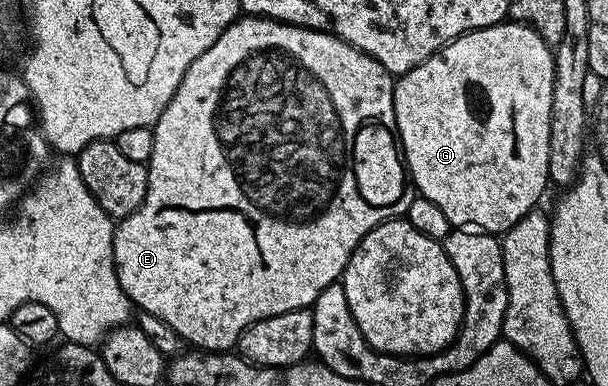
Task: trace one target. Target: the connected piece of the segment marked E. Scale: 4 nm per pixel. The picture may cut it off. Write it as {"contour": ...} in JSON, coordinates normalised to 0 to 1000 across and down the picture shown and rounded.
{"contour":[[[428,41],[391,44],[390,54],[372,73],[367,93],[360,93],[360,104],[354,104],[354,114],[347,114],[347,124],[340,124],[340,135],[334,135],[334,145],[327,145],[327,155],[321,155],[311,168],[301,207],[294,207],[294,228],[288,228],[288,249],[281,249],[275,280],[268,280],[262,311],[248,329],[255,352],[255,383],[250,389],[242,422],[245,464],[242,466],[242,492],[235,508],[235,523],[219,549],[211,554],[207,565],[197,567],[191,578],[186,601],[189,705],[196,715],[196,736],[212,772],[214,785],[227,806],[247,811],[250,819],[260,821],[268,839],[278,842],[299,883],[313,899],[326,907],[354,907],[359,912],[382,909],[388,899],[390,883],[395,881],[398,860],[426,829],[439,829],[439,819],[459,819],[459,808],[485,808],[487,803],[513,795],[518,775],[539,741],[549,738],[559,723],[561,707],[571,694],[571,674],[577,674],[577,653],[584,653],[590,622],[597,622],[597,611],[604,611],[604,601],[610,601],[610,591],[617,591],[625,575],[637,575],[641,565],[664,560],[676,528],[676,518],[683,508],[679,464],[674,461],[673,446],[666,435],[666,404],[660,394],[660,370],[653,363],[650,269],[646,267],[648,220],[648,194],[640,192],[630,176],[630,166],[623,166],[623,155],[604,145],[590,124],[558,104],[548,88],[539,88],[530,78],[498,73],[497,67],[480,67],[470,57],[454,57],[449,47],[431,47]]]}

